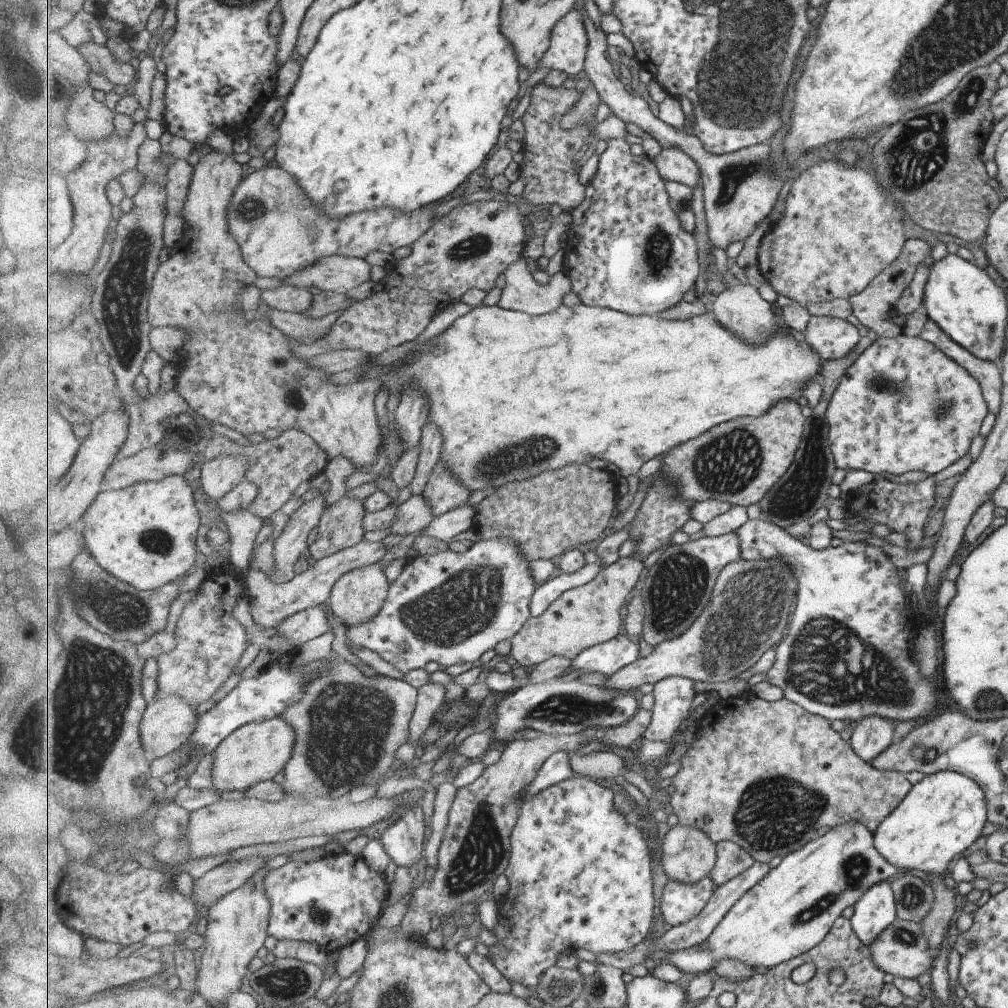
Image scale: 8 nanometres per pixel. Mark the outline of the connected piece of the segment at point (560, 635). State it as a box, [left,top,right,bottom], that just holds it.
[511,557,644,669]

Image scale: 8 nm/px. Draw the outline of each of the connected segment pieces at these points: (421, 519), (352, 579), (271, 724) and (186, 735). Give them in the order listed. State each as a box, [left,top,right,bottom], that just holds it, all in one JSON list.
[[389,494,436,536],[331,564,391,628],[215,716,297,792],[140,695,201,761]]

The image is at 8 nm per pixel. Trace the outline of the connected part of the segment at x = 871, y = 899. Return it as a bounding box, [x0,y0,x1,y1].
[850,879,896,948]

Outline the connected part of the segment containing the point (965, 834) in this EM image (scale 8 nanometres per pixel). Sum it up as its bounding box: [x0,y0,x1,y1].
[873,771,988,876]

